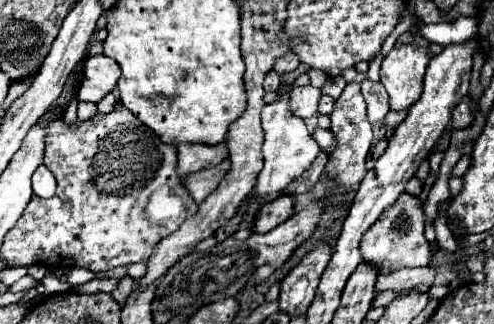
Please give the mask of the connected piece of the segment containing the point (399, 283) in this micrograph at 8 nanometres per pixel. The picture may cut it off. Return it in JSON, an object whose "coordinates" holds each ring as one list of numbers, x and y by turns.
{"coordinates":[[425,266,425,268,403,268,401,272,395,272,393,276,379,276,375,290,403,290,413,288,419,284,433,286,437,268]]}

